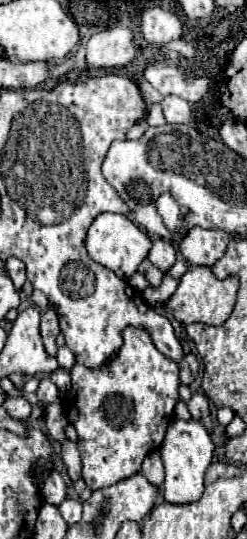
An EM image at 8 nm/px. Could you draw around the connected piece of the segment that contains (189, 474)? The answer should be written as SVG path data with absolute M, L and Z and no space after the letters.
M173 420L167 428L161 450L161 460L165 466L165 484L163 484L163 496L167 502L173 504L187 504L195 502L203 494L203 476L207 466L213 458L213 440L205 426L199 420Z

